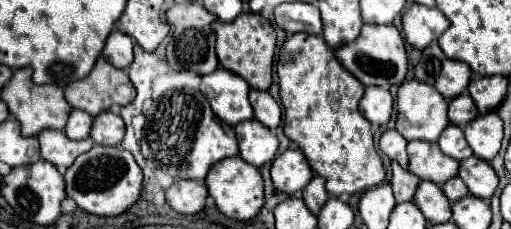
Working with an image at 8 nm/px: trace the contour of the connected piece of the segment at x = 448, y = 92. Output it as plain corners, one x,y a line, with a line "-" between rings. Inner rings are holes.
433,42
423,50
423,56
415,66
415,78
435,86
447,100
451,100
467,88
471,68
459,60
445,58
439,44

